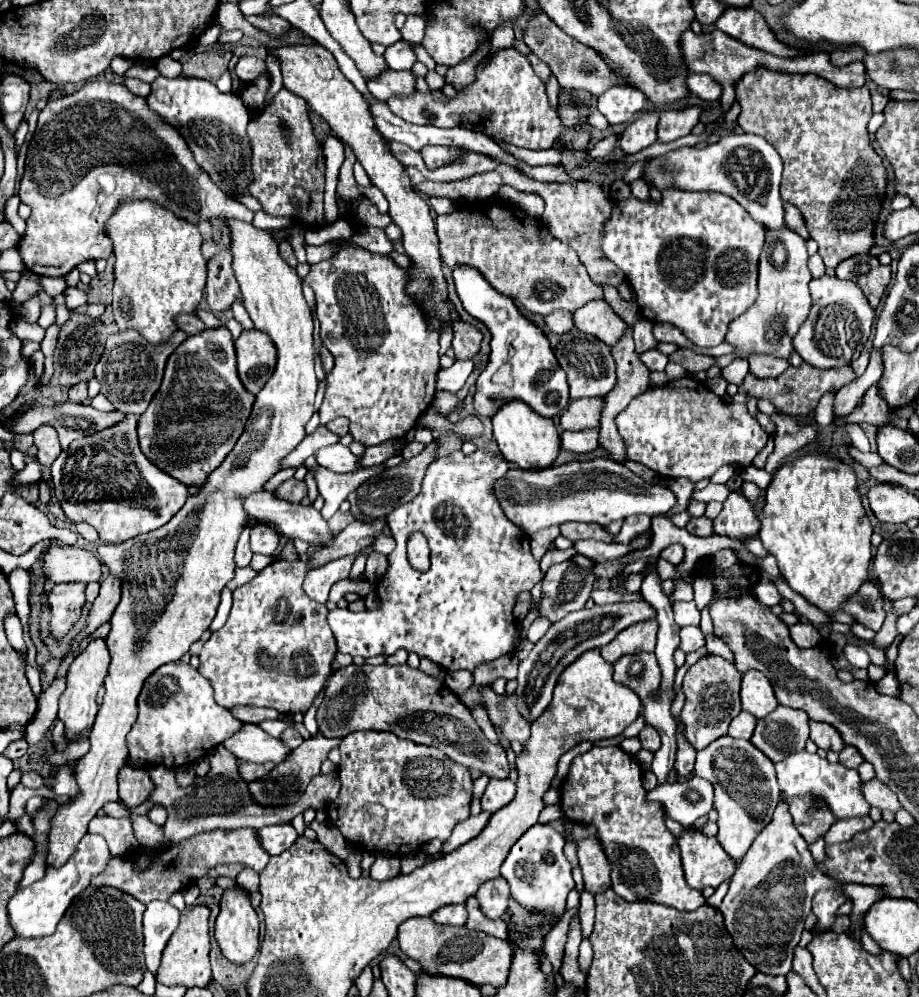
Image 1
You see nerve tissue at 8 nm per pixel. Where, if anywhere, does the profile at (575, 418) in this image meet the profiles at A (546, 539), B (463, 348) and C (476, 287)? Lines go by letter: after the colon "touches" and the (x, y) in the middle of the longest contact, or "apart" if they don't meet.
A: apart
B: apart
C: touches (564, 408)

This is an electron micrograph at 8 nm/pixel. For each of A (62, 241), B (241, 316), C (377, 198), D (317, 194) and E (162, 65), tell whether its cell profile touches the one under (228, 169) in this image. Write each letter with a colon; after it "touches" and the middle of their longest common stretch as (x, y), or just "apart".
A: touches (188, 147)
B: apart
C: apart
D: touches (250, 156)
E: touches (170, 78)

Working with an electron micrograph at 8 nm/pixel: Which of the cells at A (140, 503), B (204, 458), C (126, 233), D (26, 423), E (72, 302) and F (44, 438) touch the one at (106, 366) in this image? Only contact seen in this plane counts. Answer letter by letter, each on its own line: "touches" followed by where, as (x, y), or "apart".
A: touches (131, 414)
B: touches (162, 376)
C: touches (147, 340)
D: touches (120, 412)
E: apart
F: apart

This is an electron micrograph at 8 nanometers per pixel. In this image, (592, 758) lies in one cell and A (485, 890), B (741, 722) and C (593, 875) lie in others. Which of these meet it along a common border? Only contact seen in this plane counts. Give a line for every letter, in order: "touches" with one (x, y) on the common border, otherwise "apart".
A: apart
B: apart
C: touches (606, 857)

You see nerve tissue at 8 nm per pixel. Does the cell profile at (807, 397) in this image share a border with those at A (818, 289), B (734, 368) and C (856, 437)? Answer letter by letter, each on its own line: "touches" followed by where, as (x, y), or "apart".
A: touches (823, 368)
B: touches (743, 379)
C: apart

